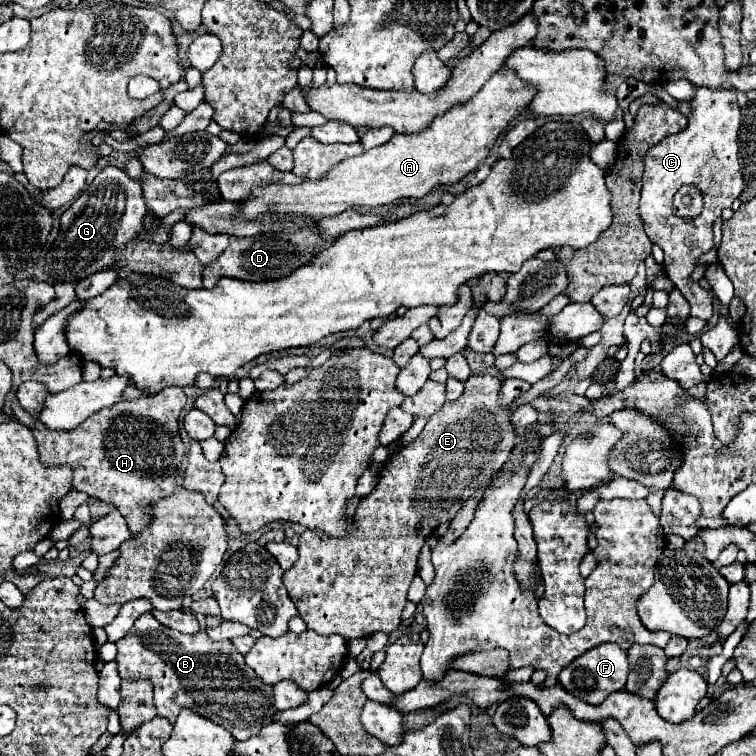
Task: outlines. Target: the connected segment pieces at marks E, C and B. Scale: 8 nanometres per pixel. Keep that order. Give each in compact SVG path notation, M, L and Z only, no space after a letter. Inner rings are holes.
M470 376L466 380L466 392L456 402L446 402L412 444L400 448L386 460L376 488L360 500L346 536L334 538L316 528L300 534L298 560L284 572L284 586L310 630L322 636L340 634L346 640L354 640L374 632L390 634L400 626L408 586L418 570L416 560L424 536L432 534L438 524L452 520L462 502L486 484L512 454L514 434L508 424L510 408L498 404L500 386L502 382L496 376Z
M692 86L694 96L690 100L692 112L688 116L688 126L678 134L664 138L646 154L646 170L642 178L642 198L640 216L646 226L646 234L664 250L664 270L674 286L692 306L692 316L708 320L712 316L712 294L702 290L700 284L690 284L692 266L698 256L712 248L712 224L720 218L722 210L732 206L744 188L740 164L738 164L738 128L740 128L740 106L736 88L706 88ZM708 136L714 136L716 158L706 158ZM682 184L694 184L704 194L704 210L694 220L676 218L670 212L672 198Z
M144 614L128 636L116 642L116 648L120 676L130 680L150 678L154 682L158 716L170 724L174 724L182 708L190 708L230 730L236 740L248 740L252 734L258 734L276 712L272 706L272 686L256 678L254 670L246 666L244 656L230 646L230 640L214 642L206 632L186 636L168 630L168 626L162 626L152 614Z

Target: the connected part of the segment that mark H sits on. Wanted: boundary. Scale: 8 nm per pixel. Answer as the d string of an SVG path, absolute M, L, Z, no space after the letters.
M24 382L20 384L20 406L32 416L34 420L34 438L38 442L38 454L40 454L40 462L44 462L46 466L70 466L74 476L72 476L72 488L86 492L88 496L94 496L102 502L110 502L114 504L120 514L126 518L128 528L132 532L140 532L146 524L148 524L148 506L164 496L168 496L180 478L180 470L184 470L184 454L186 448L180 440L178 434L178 416L182 412L182 408L186 406L186 394L180 386L168 386L164 388L160 394L152 394L146 398L134 398L134 400L122 400L110 408L104 408L96 414L92 414L92 418L88 418L84 424L80 424L80 428L76 430L64 430L64 432L56 432L46 428L38 416L44 408L46 398L50 396L50 392L46 390L46 386L42 382Z

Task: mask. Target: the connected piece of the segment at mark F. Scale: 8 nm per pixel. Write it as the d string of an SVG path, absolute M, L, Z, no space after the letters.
M600 644L588 652L584 652L576 662L568 664L560 674L558 682L576 698L588 704L600 704L610 692L618 692L626 686L628 678L628 656L616 644Z

